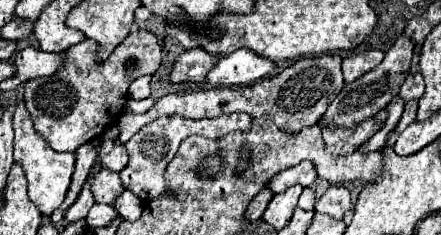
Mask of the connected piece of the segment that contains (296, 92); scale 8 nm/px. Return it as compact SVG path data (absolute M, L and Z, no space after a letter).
M324 54L324 56L314 56L314 58L302 58L294 62L292 66L284 68L280 74L264 78L256 84L244 86L242 90L240 88L214 88L214 90L202 90L202 92L184 94L184 96L178 96L178 94L162 96L146 114L126 112L120 116L118 142L126 144L144 124L150 124L152 120L164 114L166 116L178 114L182 118L198 120L198 118L214 118L214 116L228 114L228 112L246 112L252 118L268 116L272 118L272 122L276 122L276 126L294 134L296 130L302 130L304 126L314 126L320 120L320 116L326 112L328 104L340 94L344 86L340 64L342 64L342 58L338 54Z

